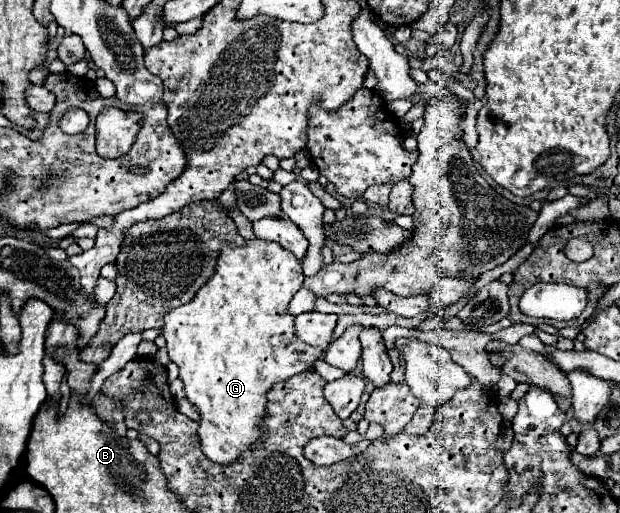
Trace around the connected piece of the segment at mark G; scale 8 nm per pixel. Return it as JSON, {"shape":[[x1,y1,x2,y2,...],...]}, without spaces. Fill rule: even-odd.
{"shape":[[248,240,246,246,226,246,218,258,216,272,200,294,188,304,168,312,164,318,164,338,170,360,180,368,178,378,184,382,184,392,190,404,198,410,198,436,204,454,216,464,232,464,238,456,254,444,264,426,266,392,296,374,314,368,314,362,324,358,316,346,308,346,294,332,294,316,288,312,292,296,300,290,304,280,300,262,288,250,266,240]]}

